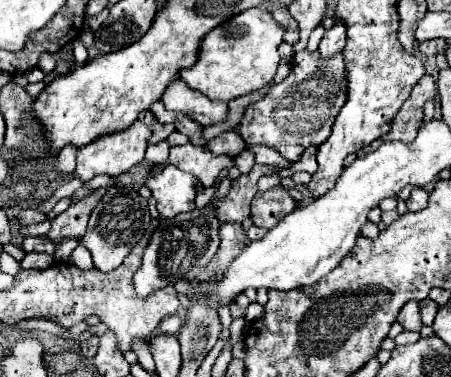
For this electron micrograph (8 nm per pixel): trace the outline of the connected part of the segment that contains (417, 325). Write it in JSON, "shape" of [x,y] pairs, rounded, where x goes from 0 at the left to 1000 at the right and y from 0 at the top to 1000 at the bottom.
{"shape":[[[905,801],[887,833],[882,833],[882,859],[891,859],[896,875],[914,875],[914,881],[927,881],[936,870],[936,854],[931,854],[931,817],[927,817],[927,801]]]}

